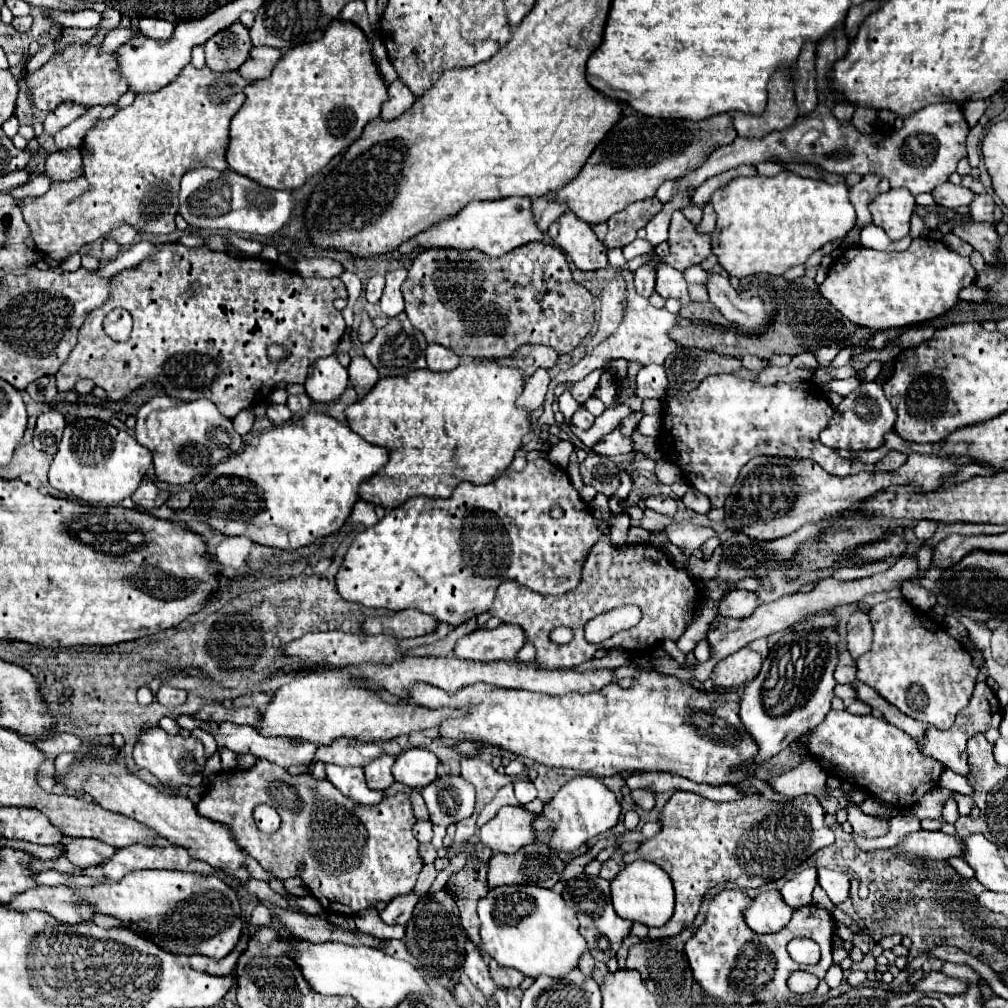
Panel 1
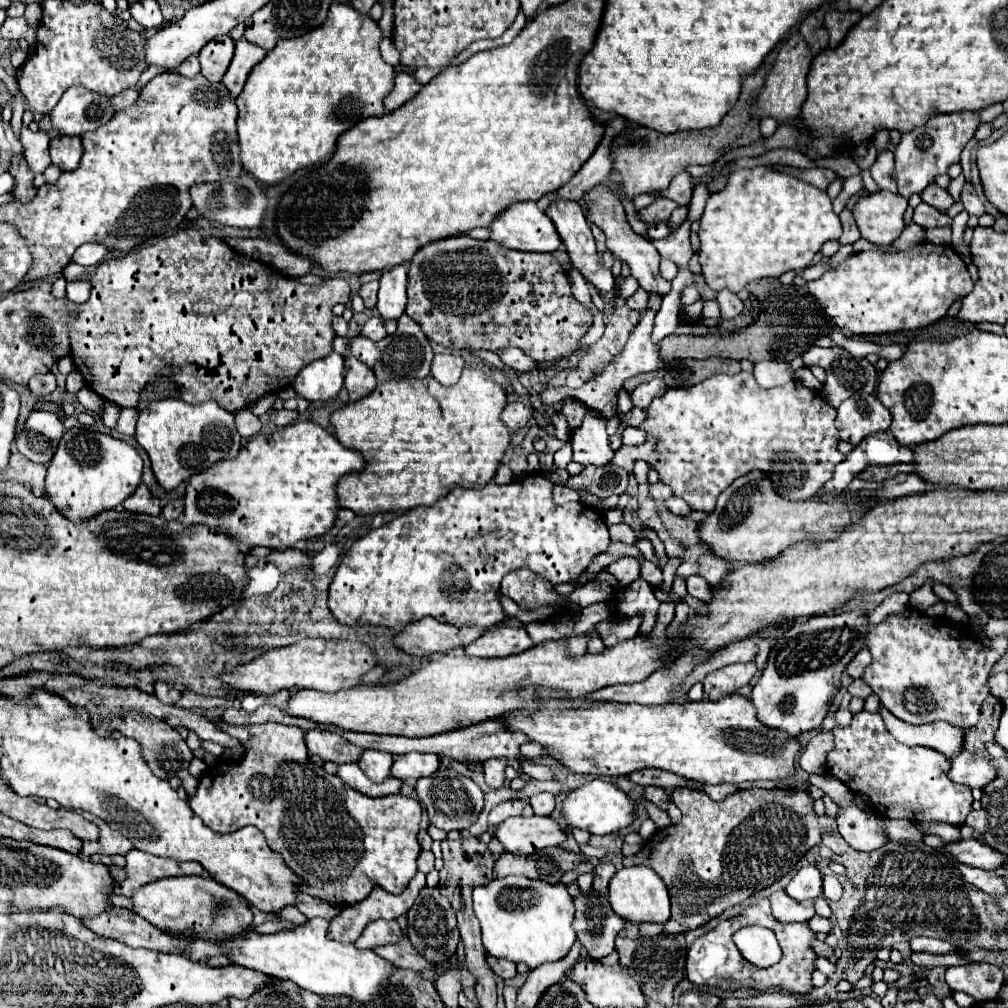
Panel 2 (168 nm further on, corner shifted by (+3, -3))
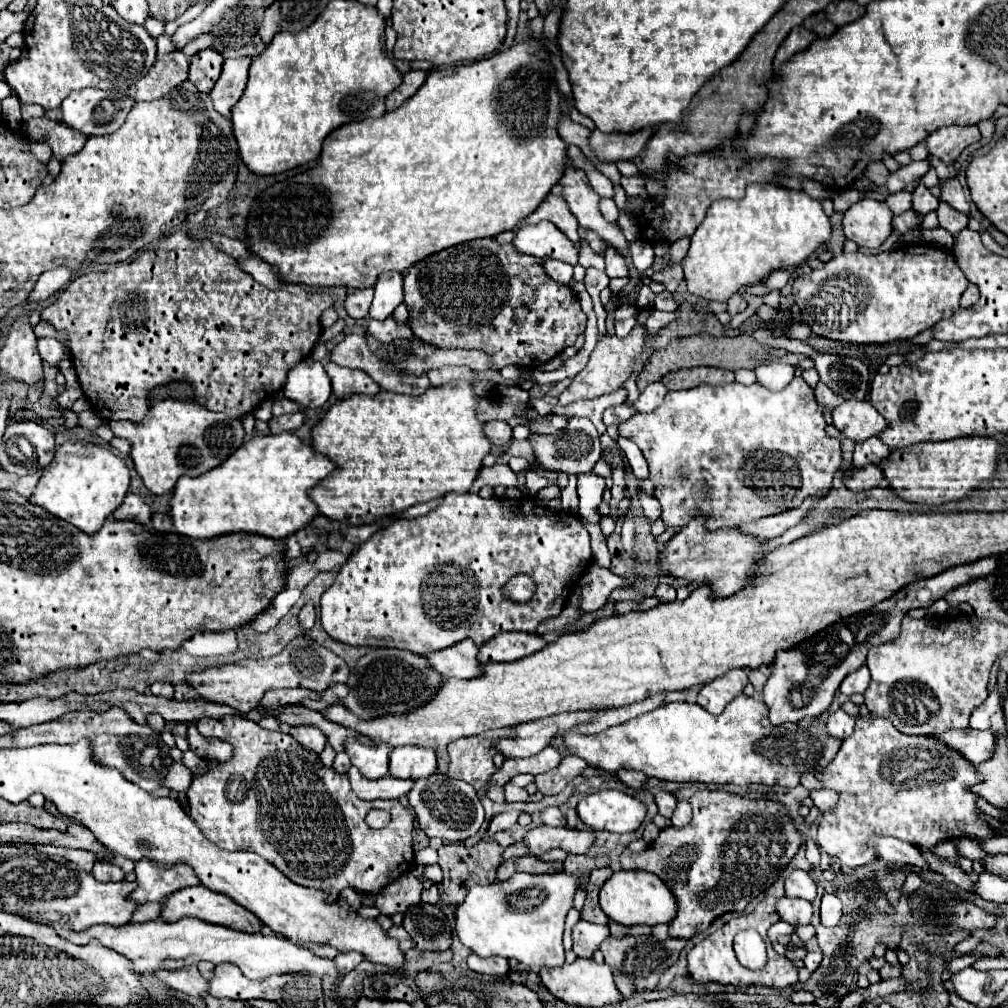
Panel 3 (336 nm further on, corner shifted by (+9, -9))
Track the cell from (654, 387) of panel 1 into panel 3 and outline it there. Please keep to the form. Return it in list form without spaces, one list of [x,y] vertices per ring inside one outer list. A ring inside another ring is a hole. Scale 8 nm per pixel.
[[[653,382],[641,392],[639,400],[633,402],[633,406],[637,408],[637,412],[653,412],[661,404],[665,394],[667,394],[667,388],[661,382]]]

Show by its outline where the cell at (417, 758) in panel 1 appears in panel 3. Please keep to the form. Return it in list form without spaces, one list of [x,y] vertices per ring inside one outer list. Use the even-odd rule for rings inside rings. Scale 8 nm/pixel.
[[[397,746],[389,754],[389,774],[395,778],[425,778],[437,770],[437,754],[423,746]]]

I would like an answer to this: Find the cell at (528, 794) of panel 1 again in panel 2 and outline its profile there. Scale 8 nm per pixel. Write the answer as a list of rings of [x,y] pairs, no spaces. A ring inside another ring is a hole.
[[[535,794],[529,798],[531,806],[533,806],[533,812],[539,814],[539,816],[549,816],[555,808],[555,796],[553,794]]]

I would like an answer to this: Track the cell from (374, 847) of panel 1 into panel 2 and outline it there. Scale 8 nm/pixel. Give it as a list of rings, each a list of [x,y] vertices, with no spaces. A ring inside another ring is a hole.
[[[221,720],[217,722],[217,726],[221,726],[221,730],[229,732],[231,736],[239,738],[245,746],[245,758],[239,762],[239,764],[219,764],[219,766],[211,766],[199,780],[199,788],[197,788],[197,794],[193,798],[189,798],[189,806],[191,810],[203,820],[205,826],[209,826],[211,830],[215,832],[235,832],[243,826],[257,826],[265,838],[267,838],[267,844],[273,852],[281,854],[287,868],[293,870],[305,884],[301,884],[301,890],[307,892],[309,896],[315,896],[319,900],[325,900],[329,904],[335,904],[335,908],[345,908],[347,904],[357,904],[361,900],[365,900],[373,886],[379,884],[385,892],[389,894],[401,894],[405,890],[405,886],[411,882],[411,878],[417,874],[417,856],[421,852],[419,848],[419,842],[417,842],[417,832],[419,832],[419,824],[421,824],[421,804],[413,798],[407,798],[407,796],[401,796],[401,794],[391,794],[391,796],[383,796],[383,798],[369,798],[369,796],[363,796],[359,794],[357,790],[345,786],[337,776],[331,776],[327,774],[321,766],[315,766],[309,762],[309,754],[307,754],[307,746],[305,746],[305,734],[301,728],[297,726],[285,726],[285,724],[275,724],[275,722],[267,722],[267,724],[253,724],[253,726],[229,726],[229,724],[223,724]]]

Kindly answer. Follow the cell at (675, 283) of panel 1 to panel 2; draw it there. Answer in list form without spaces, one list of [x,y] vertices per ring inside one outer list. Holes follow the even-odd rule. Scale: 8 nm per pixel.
[[[599,184],[599,186],[595,186],[591,192],[587,192],[587,194],[585,194],[585,202],[587,202],[587,208],[589,208],[587,218],[589,218],[591,222],[595,222],[595,224],[605,232],[605,236],[607,236],[607,248],[609,248],[621,262],[625,262],[625,264],[631,268],[631,274],[637,278],[639,286],[641,286],[643,290],[651,292],[651,294],[659,294],[659,296],[669,294],[671,282],[665,280],[665,278],[661,276],[661,272],[659,272],[659,252],[655,250],[655,246],[653,246],[649,240],[637,236],[637,234],[631,230],[631,226],[627,224],[627,218],[625,218],[623,204],[621,204],[617,198],[613,198],[613,194],[609,194],[609,190],[607,190],[603,184]]]

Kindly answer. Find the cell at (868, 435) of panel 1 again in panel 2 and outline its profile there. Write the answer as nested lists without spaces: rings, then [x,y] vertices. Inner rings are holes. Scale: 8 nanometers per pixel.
[[[857,394],[837,408],[835,426],[839,430],[839,440],[857,446],[869,434],[887,432],[891,414],[875,394]]]

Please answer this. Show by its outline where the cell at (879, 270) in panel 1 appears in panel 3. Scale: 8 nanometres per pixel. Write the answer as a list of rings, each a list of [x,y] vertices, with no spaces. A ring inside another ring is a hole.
[[[917,244],[907,246],[905,250],[891,250],[877,256],[843,252],[821,268],[797,276],[793,282],[793,296],[801,308],[803,320],[817,336],[847,344],[887,344],[895,340],[911,340],[919,332],[933,328],[939,320],[953,316],[967,286],[969,282],[957,266],[951,250],[931,244]]]

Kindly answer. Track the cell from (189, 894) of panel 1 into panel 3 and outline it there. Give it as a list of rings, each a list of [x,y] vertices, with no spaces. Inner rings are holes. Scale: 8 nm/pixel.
[[[193,886],[193,888],[183,888],[171,896],[165,898],[165,910],[161,914],[163,920],[179,920],[183,916],[195,916],[195,918],[201,918],[205,922],[211,922],[211,924],[223,924],[223,926],[229,926],[233,930],[241,930],[241,932],[261,932],[263,928],[263,922],[251,914],[247,908],[239,906],[237,902],[233,902],[231,898],[227,896],[221,896],[219,892],[211,892],[209,888],[205,886]]]

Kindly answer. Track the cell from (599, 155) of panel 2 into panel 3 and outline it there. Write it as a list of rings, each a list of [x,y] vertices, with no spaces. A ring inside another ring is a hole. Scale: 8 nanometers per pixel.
[[[643,128],[635,134],[603,134],[599,130],[591,132],[589,144],[601,162],[619,162],[639,156],[655,128]]]

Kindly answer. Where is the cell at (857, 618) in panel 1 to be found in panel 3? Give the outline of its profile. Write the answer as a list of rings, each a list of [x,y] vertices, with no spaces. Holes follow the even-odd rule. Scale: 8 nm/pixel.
[[[861,666],[859,670],[851,672],[851,676],[847,676],[847,678],[841,682],[839,692],[845,694],[845,696],[851,696],[851,694],[855,694],[855,692],[863,694],[863,692],[867,690],[867,686],[869,686],[869,670],[867,670],[867,666]]]

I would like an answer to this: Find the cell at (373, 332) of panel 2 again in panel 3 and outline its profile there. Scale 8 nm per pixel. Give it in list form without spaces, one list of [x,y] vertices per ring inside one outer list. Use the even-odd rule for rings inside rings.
[[[389,316],[387,320],[369,320],[367,324],[367,332],[377,338],[379,342],[393,342],[397,338],[413,338],[413,332],[409,328],[409,324],[399,324],[393,316]]]

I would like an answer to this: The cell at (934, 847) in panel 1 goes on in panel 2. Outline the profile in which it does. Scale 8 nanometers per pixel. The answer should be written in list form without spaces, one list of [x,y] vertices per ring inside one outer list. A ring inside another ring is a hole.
[[[957,840],[945,844],[945,850],[957,860],[967,866],[983,868],[983,870],[993,870],[999,868],[1005,862],[1005,856],[999,854],[997,850],[989,848],[987,844],[981,844],[979,840]]]

